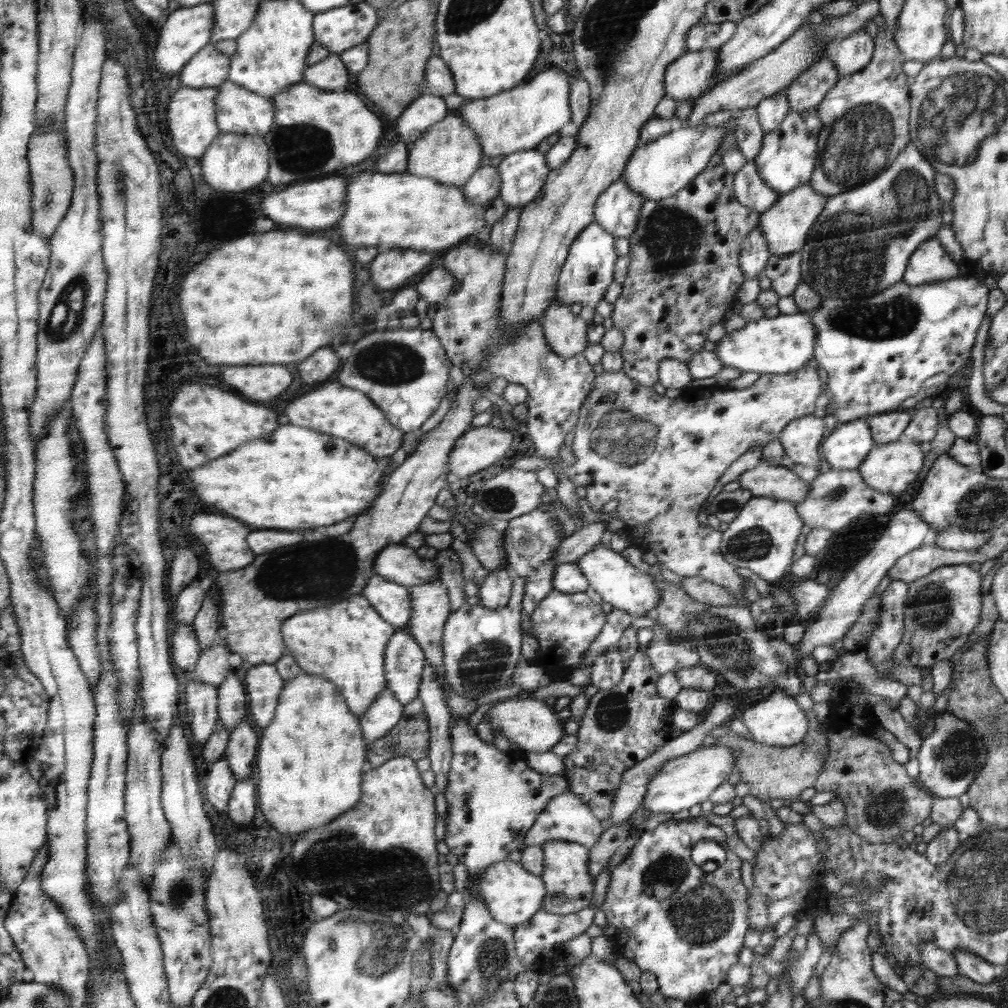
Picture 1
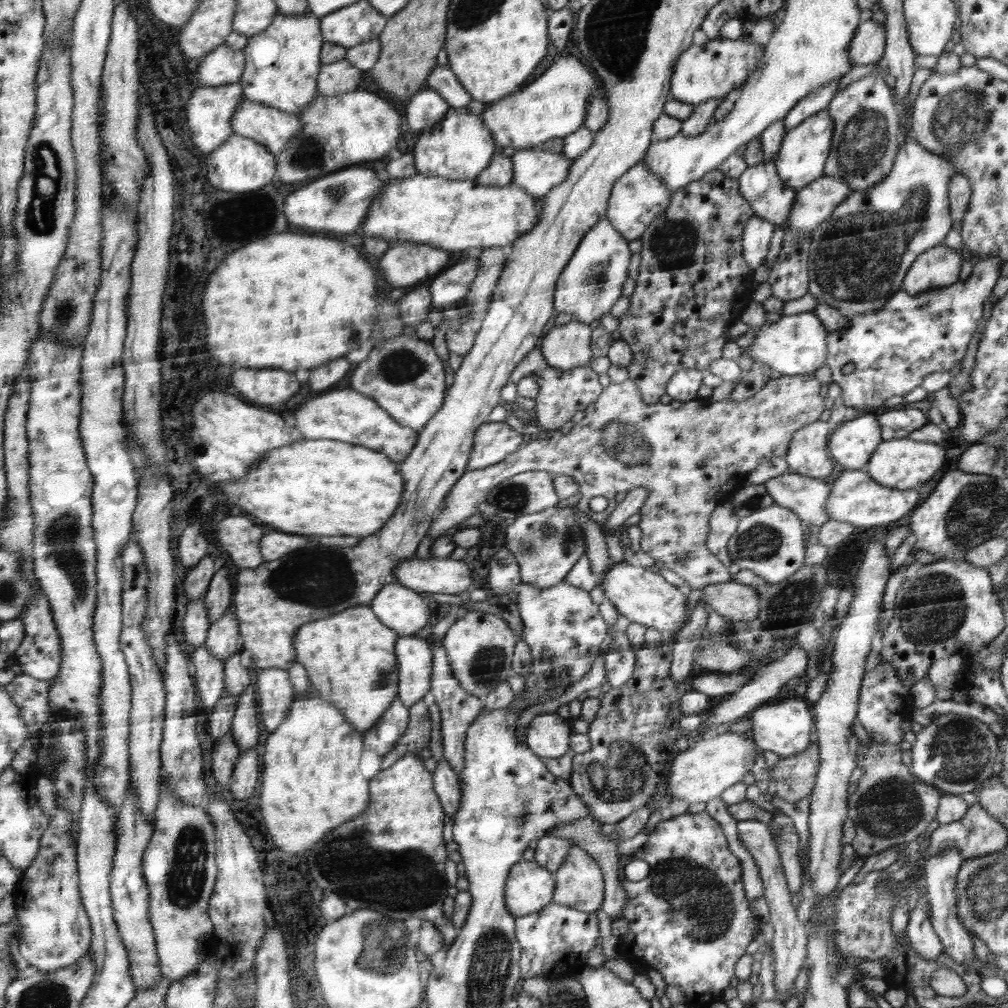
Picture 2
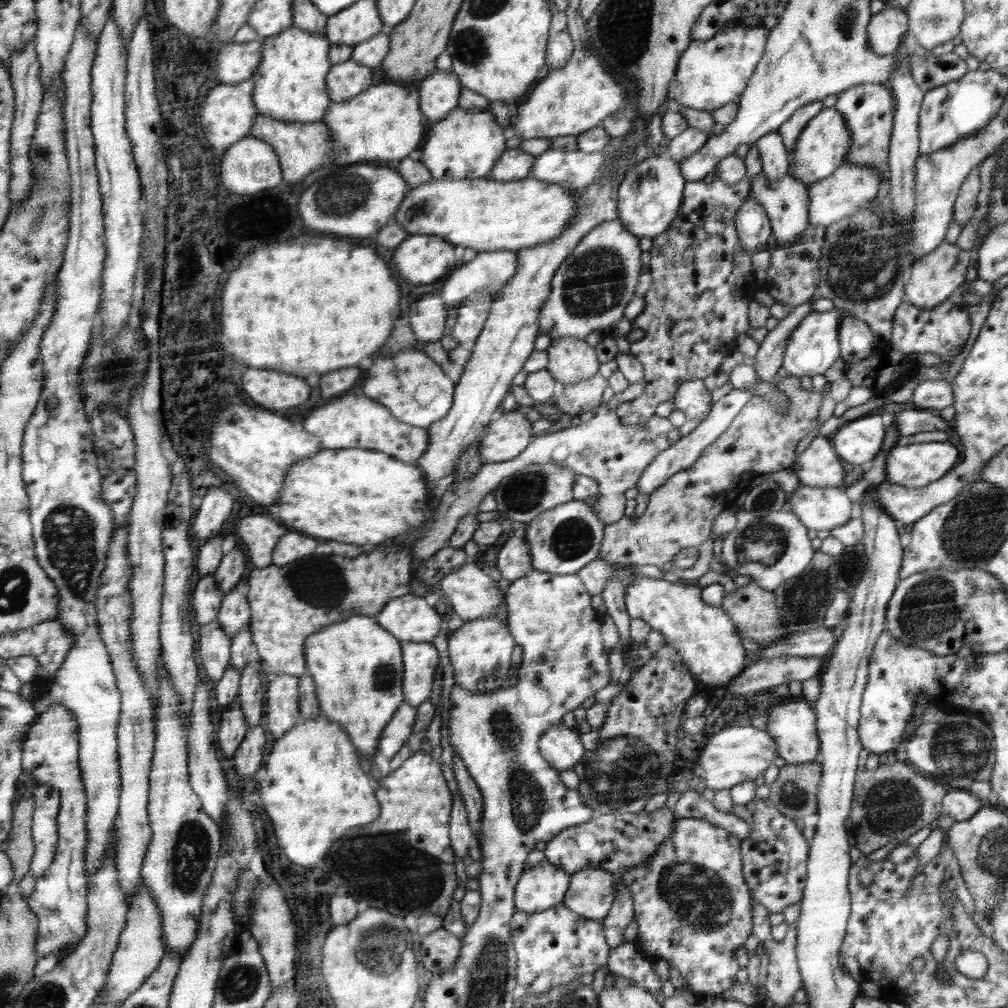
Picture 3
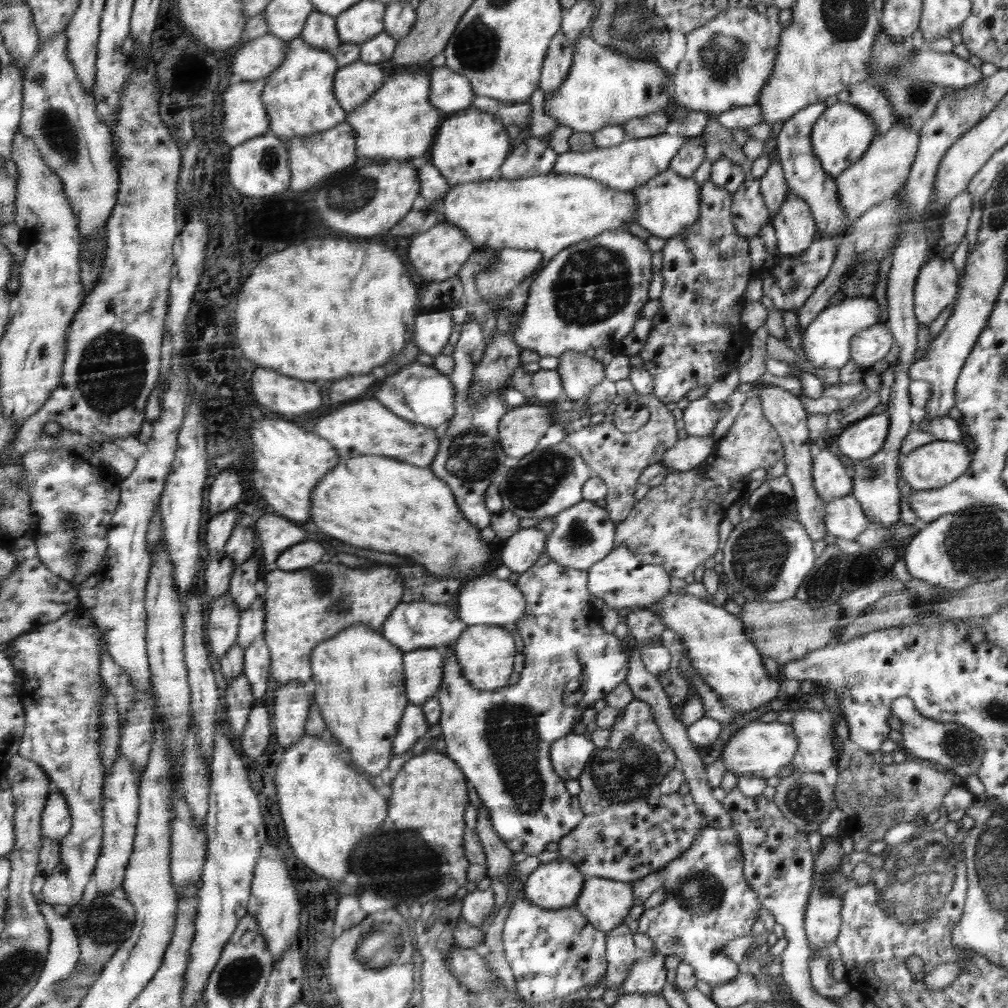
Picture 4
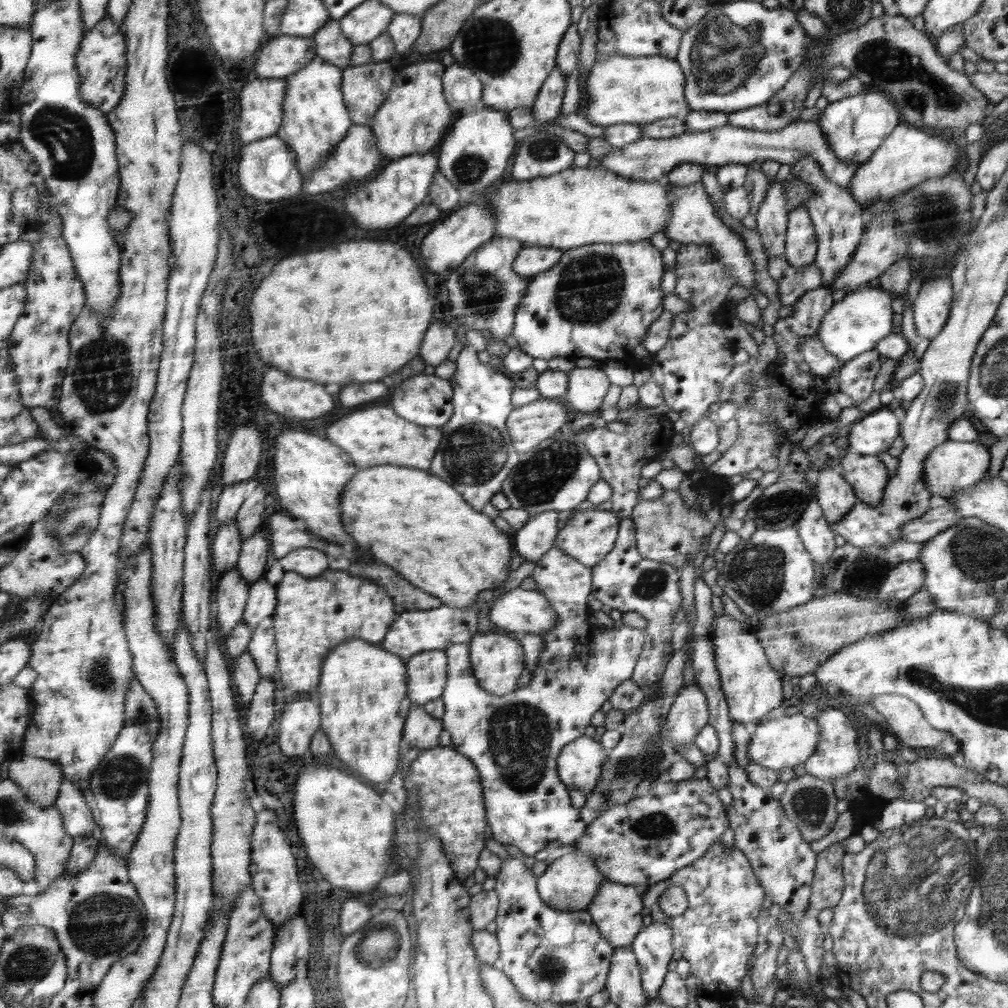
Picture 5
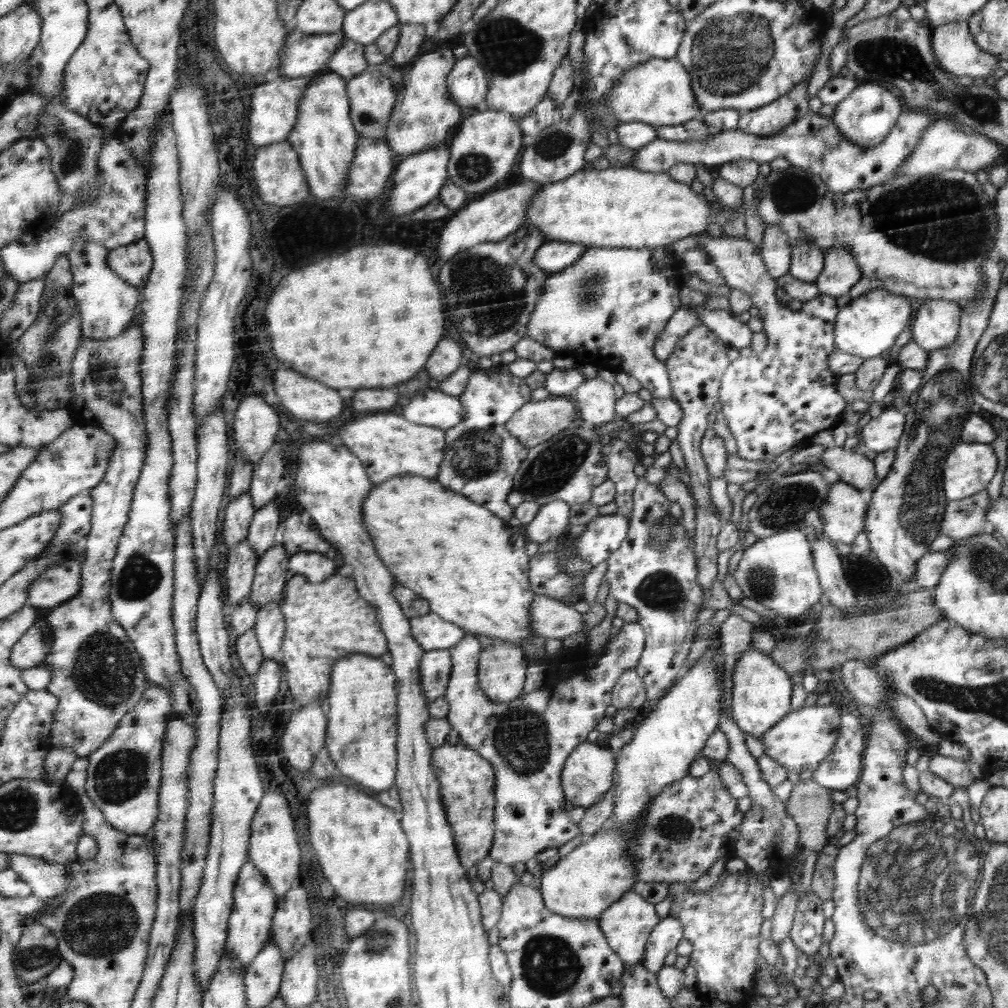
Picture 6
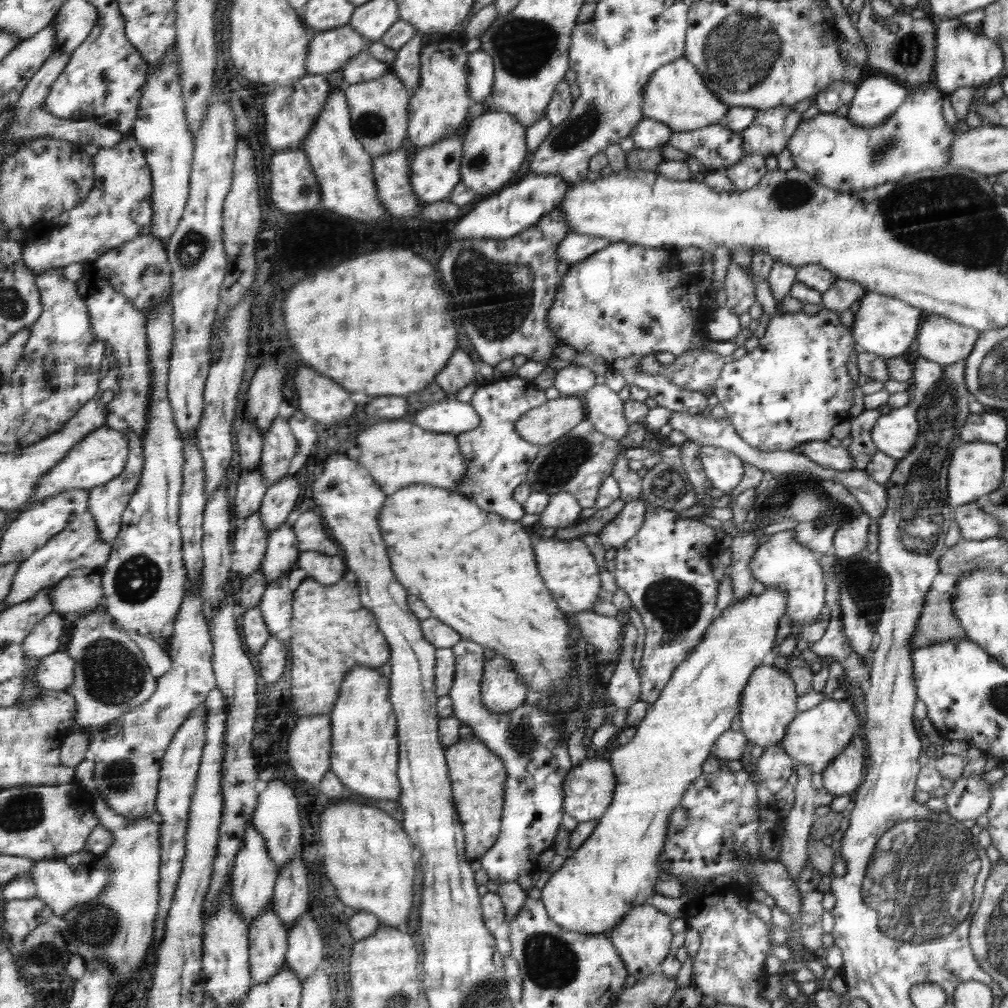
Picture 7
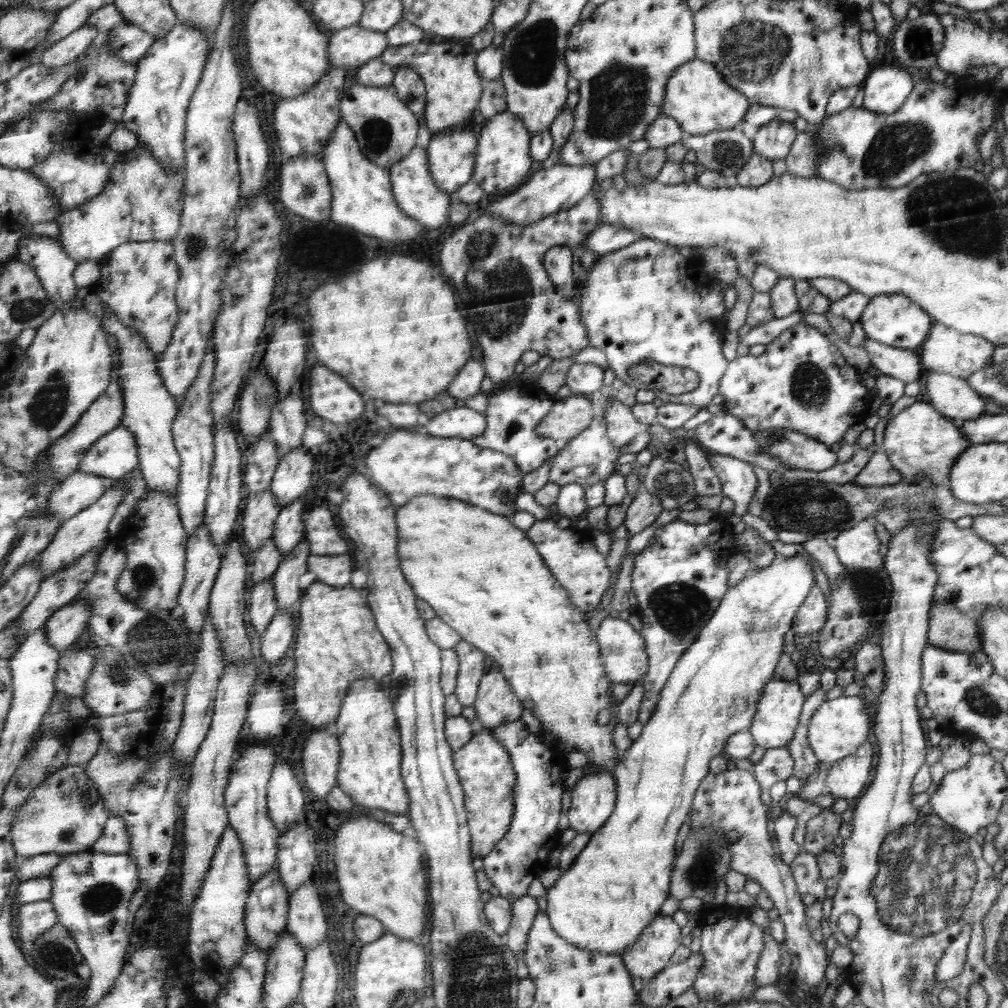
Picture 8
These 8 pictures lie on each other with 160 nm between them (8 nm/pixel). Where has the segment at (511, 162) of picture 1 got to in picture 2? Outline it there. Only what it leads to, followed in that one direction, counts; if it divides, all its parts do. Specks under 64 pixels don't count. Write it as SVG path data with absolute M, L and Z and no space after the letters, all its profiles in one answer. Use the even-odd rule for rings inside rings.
M540 148L520 149L511 156L514 162L512 182L525 187L534 198L550 193L556 186L566 182L573 159L563 153Z

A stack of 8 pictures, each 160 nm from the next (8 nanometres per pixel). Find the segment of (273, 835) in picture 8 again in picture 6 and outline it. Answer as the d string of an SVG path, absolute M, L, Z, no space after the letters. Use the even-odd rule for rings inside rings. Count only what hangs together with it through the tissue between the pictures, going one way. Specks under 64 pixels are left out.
M247 860L241 868L233 897L233 912L230 913L229 938L226 946L230 955L237 957L237 962L241 962L243 970L246 970L249 964L259 956L263 946L271 940L273 914L277 911L278 900L273 887L268 884L268 879L251 860Z

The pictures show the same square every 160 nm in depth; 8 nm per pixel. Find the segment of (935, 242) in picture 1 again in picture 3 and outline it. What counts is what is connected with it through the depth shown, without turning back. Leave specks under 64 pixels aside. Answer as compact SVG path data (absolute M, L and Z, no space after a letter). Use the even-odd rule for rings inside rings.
M946 242L933 252L922 256L910 266L910 280L905 287L909 304L930 310L946 302L953 291L958 293L966 280L972 257L971 251L962 250L957 245Z

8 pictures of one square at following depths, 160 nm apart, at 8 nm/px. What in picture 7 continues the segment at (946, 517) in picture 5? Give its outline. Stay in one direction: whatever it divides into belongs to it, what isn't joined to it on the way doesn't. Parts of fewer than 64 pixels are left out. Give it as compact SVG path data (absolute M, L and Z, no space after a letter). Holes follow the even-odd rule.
M976 502L952 509L953 522L958 524L962 538L979 541L998 537L1001 534L1000 522L994 515L976 506Z

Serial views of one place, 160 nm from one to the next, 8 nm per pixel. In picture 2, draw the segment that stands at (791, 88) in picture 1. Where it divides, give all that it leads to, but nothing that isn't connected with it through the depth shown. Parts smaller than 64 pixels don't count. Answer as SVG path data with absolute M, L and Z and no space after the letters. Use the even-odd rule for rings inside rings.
M830 81L824 88L816 89L808 97L793 106L790 113L784 117L787 132L804 122L806 118L824 110L837 92L838 81Z

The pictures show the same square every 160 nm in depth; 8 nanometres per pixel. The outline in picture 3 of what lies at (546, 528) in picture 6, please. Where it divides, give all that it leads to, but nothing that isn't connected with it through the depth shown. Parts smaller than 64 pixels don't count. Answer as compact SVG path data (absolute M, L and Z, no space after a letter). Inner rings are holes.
M522 534L510 537L497 556L496 566L504 580L510 582L522 578L531 569L529 544Z

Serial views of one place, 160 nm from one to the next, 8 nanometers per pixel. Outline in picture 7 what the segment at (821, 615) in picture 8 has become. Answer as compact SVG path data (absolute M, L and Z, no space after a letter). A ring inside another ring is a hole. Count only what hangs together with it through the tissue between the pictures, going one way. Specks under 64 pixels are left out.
M786 527L785 531L779 531L770 536L770 539L762 543L753 554L749 562L751 575L755 578L756 588L765 586L777 586L779 590L785 590L788 594L788 608L786 616L790 618L792 626L800 627L814 624L814 620L820 616L820 610L824 606L824 579L820 562L816 560L814 552L796 541L794 531Z

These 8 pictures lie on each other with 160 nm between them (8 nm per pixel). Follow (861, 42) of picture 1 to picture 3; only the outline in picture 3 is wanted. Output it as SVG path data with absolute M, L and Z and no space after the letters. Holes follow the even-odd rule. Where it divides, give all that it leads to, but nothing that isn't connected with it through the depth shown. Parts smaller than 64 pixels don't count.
M884 8L879 14L874 14L873 21L868 26L870 47L878 54L891 57L901 43L904 33L908 30L908 13L905 8Z

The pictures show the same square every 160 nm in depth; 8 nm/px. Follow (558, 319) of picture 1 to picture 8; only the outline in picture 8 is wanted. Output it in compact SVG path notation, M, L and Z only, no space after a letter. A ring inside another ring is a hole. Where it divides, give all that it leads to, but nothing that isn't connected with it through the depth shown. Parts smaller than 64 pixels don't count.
M616 396L612 397L605 406L603 417L608 422L609 439L619 449L630 444L638 432L646 429L645 425L634 418L631 408L618 401Z

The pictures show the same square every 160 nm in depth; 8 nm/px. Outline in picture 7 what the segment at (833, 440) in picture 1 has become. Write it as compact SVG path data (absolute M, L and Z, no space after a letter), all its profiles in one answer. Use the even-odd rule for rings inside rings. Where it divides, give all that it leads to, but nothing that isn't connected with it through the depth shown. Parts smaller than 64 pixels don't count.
M908 404L880 415L871 432L872 442L878 451L898 461L908 456L920 432L916 406Z

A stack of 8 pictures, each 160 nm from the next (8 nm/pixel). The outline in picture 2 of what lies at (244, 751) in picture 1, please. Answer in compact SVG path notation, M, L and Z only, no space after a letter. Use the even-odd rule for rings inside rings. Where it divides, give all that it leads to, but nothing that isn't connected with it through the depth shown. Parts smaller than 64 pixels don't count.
M250 684L237 701L237 708L231 731L237 740L240 752L248 751L258 744L258 706L256 706L256 685Z

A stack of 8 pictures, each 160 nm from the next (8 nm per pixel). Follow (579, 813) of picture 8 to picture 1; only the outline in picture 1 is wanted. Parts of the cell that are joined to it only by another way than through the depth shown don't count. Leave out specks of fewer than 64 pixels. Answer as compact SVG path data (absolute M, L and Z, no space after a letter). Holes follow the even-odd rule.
M500 699L500 702L494 704L485 716L490 721L494 738L498 733L504 735L510 743L518 744L522 754L550 751L566 736L564 722L544 701L538 699Z

